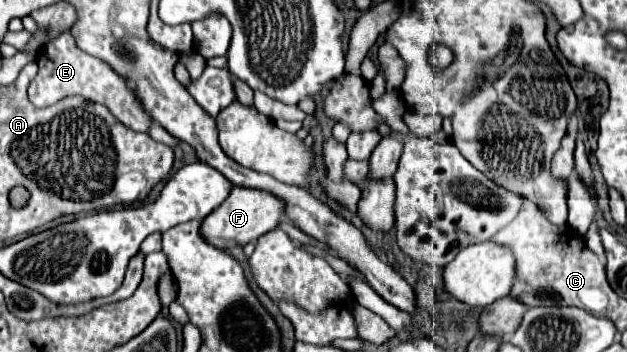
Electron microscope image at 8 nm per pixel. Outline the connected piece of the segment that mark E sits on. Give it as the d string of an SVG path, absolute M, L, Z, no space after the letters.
M65 32L46 44L37 58L37 64L38 74L28 89L28 97L36 107L54 105L66 95L82 95L88 101L106 105L120 123L134 131L148 133L148 129L152 127L154 119L146 113L138 95L128 89L126 79L118 75L108 63L80 51L70 32Z

